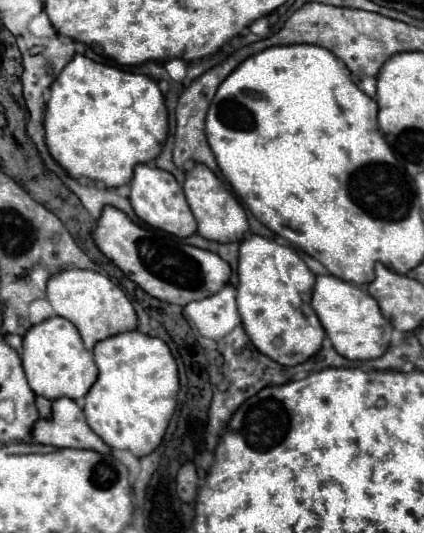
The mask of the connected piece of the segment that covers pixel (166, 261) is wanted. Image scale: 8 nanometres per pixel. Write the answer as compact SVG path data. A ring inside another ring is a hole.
M110 205L102 209L102 215L92 229L92 239L96 247L116 267L120 267L130 281L134 281L148 295L160 301L186 305L186 301L210 297L210 293L218 293L218 289L222 289L230 277L230 265L216 253L176 243L172 235L164 235L158 229L136 225L124 211Z

